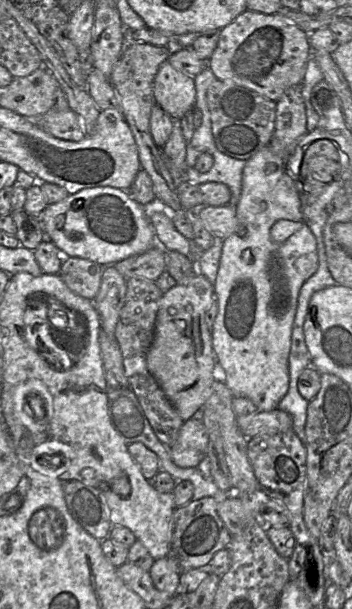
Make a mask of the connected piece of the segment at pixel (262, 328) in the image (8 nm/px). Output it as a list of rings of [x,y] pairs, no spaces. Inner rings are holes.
[[[269,145],[263,147],[251,158],[246,160],[242,173],[241,195],[235,209],[238,222],[240,226],[244,228],[244,231],[233,233],[222,240],[223,246],[219,268],[215,283],[213,284],[215,297],[218,302],[218,313],[211,329],[212,347],[215,354],[215,362],[217,362],[225,372],[224,383],[232,392],[233,396],[246,397],[250,399],[255,404],[258,411],[270,411],[273,409],[278,409],[277,406],[279,402],[285,396],[289,388],[288,358],[291,346],[292,328],[296,315],[300,289],[304,282],[310,278],[318,268],[317,241],[304,220],[299,195],[293,180],[288,175],[286,163],[283,158],[272,151]],[[278,220],[290,220],[299,224],[298,230],[282,243],[275,242],[271,238],[270,234],[271,227]]]

